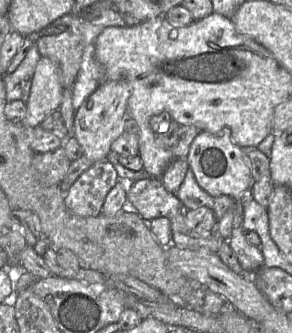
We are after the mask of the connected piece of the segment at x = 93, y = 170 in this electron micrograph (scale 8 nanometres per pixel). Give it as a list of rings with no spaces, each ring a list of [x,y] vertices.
[[[108,159],[93,163],[65,193],[65,205],[81,217],[99,216],[107,194],[118,181],[118,173]]]

